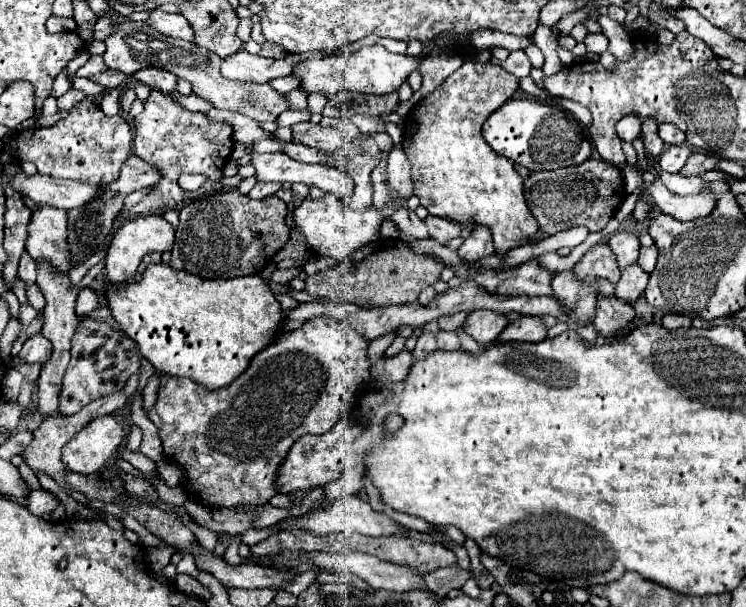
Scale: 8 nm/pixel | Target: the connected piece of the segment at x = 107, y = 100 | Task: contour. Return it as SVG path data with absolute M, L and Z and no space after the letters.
M127 82L122 83L118 87L105 92L99 102L99 107L103 112L119 112L119 100L122 91L125 89Z

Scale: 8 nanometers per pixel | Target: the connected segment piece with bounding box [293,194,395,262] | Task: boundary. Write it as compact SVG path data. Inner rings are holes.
M325 194L325 198L319 198L319 200L305 198L303 204L293 210L293 220L295 220L297 228L301 228L301 232L305 236L305 242L309 244L309 248L315 254L333 258L335 262L343 262L353 250L375 242L381 222L387 216L393 216L393 212L395 212L395 206L393 206L391 198L389 198L389 204L383 210L377 210L377 208L371 206L371 208L359 212L359 210L349 208L349 206L343 208L337 196Z

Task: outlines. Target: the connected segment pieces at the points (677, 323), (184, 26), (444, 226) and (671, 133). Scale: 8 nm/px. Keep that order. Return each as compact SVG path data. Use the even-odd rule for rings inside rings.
M665 314L661 320L663 328L667 328L667 330L681 328L681 326L685 326L685 322L687 322L687 316L681 316L681 314Z
M155 8L155 10L151 10L147 24L151 28L155 28L157 32L161 32L163 36L193 42L193 28L187 24L187 20L181 14L167 14L161 8Z
M427 216L425 218L425 224L427 224L427 230L429 230L429 236L433 240L437 240L439 244L447 244L449 240L457 238L459 232L461 232L461 226L451 222L451 220L445 220L445 218L435 218L435 216Z
M661 124L659 126L659 136L665 144L683 144L685 142L685 134L673 124Z

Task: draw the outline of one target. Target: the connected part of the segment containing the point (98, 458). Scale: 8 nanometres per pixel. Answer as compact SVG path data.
M119 416L95 418L63 446L61 462L71 472L95 474L111 462L113 450L125 442L125 436L127 426Z

